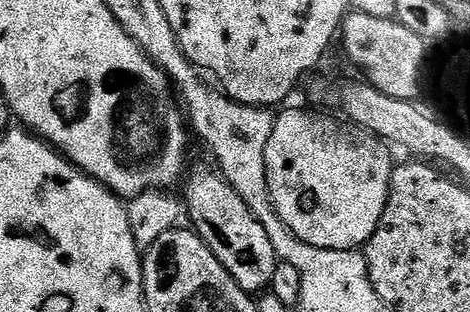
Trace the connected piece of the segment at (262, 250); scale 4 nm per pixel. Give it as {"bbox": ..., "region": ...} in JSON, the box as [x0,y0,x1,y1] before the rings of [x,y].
{"bbox":[182,167,278,293],"region":[[[208,167],[191,168],[186,182],[183,184],[182,199],[186,204],[186,215],[197,235],[222,261],[222,265],[238,281],[243,291],[264,293],[272,286],[274,269],[278,262],[274,253],[274,245],[270,245],[270,237],[266,237],[266,229],[250,213],[246,201],[238,197],[228,180],[219,170]]]}

